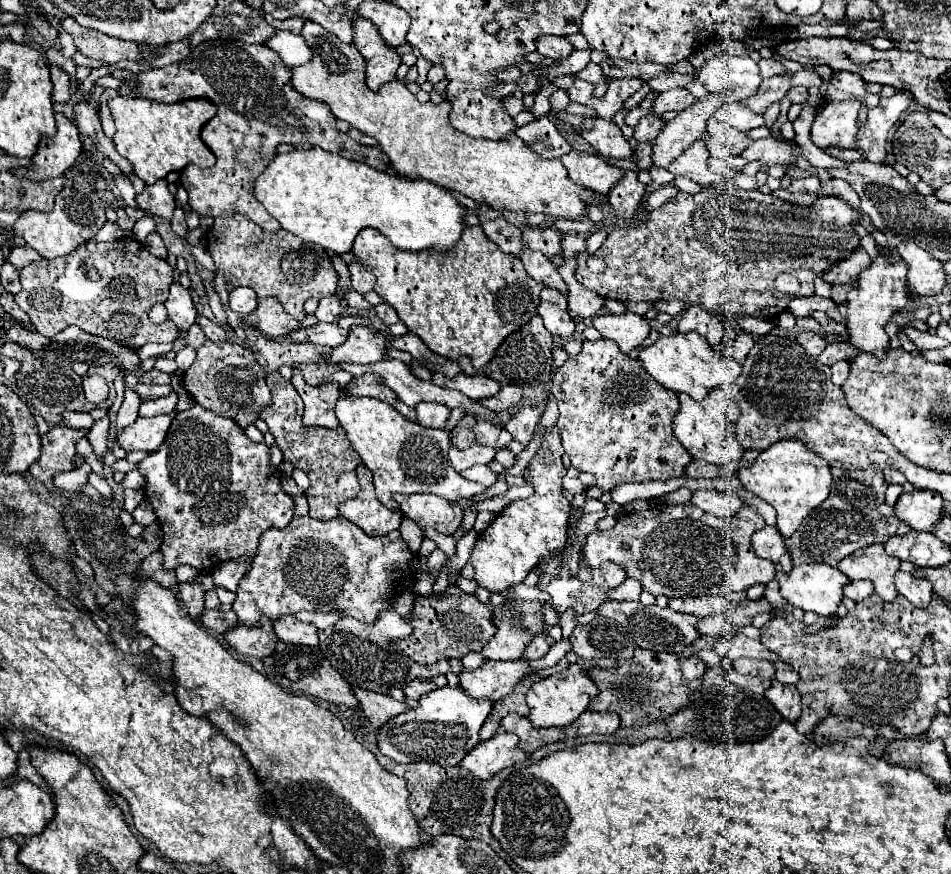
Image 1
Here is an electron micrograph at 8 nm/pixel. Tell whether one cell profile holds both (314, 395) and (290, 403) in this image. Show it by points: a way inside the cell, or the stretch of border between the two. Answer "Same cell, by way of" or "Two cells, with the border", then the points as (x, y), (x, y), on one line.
Two cells, with the border (291, 382), (305, 406), (302, 416), (302, 422), (305, 427), (333, 429), (340, 427)

